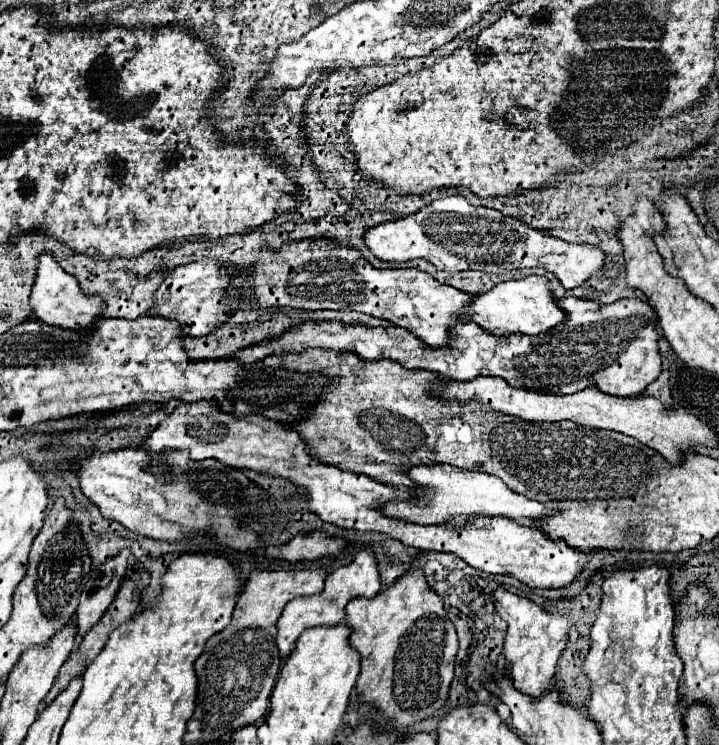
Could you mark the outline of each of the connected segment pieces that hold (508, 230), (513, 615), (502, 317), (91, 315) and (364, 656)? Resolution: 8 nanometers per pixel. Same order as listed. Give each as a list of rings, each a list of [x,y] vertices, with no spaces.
[[[461,195],[441,197],[415,215],[367,229],[365,243],[369,251],[373,251],[373,255],[381,261],[403,263],[423,257],[439,271],[449,273],[467,269],[509,273],[517,269],[541,267],[553,273],[565,289],[579,287],[593,273],[599,273],[605,263],[605,255],[593,245],[575,245],[557,237],[549,237],[533,227],[527,227],[519,219],[501,215],[495,209],[475,207]]]
[[[497,587],[493,593],[497,613],[509,623],[507,627],[507,637],[503,645],[503,655],[507,661],[507,673],[515,685],[515,689],[531,695],[531,697],[541,697],[549,685],[551,677],[555,675],[555,667],[559,661],[559,655],[563,653],[567,639],[569,639],[569,629],[571,629],[571,619],[569,617],[553,617],[543,607],[537,603],[513,595],[505,591],[503,587]]]
[[[539,275],[501,281],[493,289],[475,295],[473,301],[459,311],[459,315],[467,321],[475,321],[483,331],[497,337],[513,335],[513,333],[537,335],[559,325],[565,319],[565,313],[557,307],[557,301],[551,297],[547,279]]]
[[[43,253],[39,257],[39,269],[37,269],[37,279],[31,291],[31,307],[35,315],[47,323],[47,325],[57,325],[61,329],[71,329],[71,331],[91,331],[95,323],[103,317],[105,311],[105,301],[99,295],[87,295],[79,287],[79,281],[65,273],[51,257],[51,253]]]
[[[409,569],[391,587],[379,591],[373,599],[355,597],[347,605],[345,623],[353,629],[351,645],[361,653],[361,673],[357,679],[359,699],[381,709],[389,719],[405,717],[405,727],[435,715],[447,701],[453,679],[455,653],[459,647],[453,623],[447,619],[443,599],[427,585],[421,569]]]

